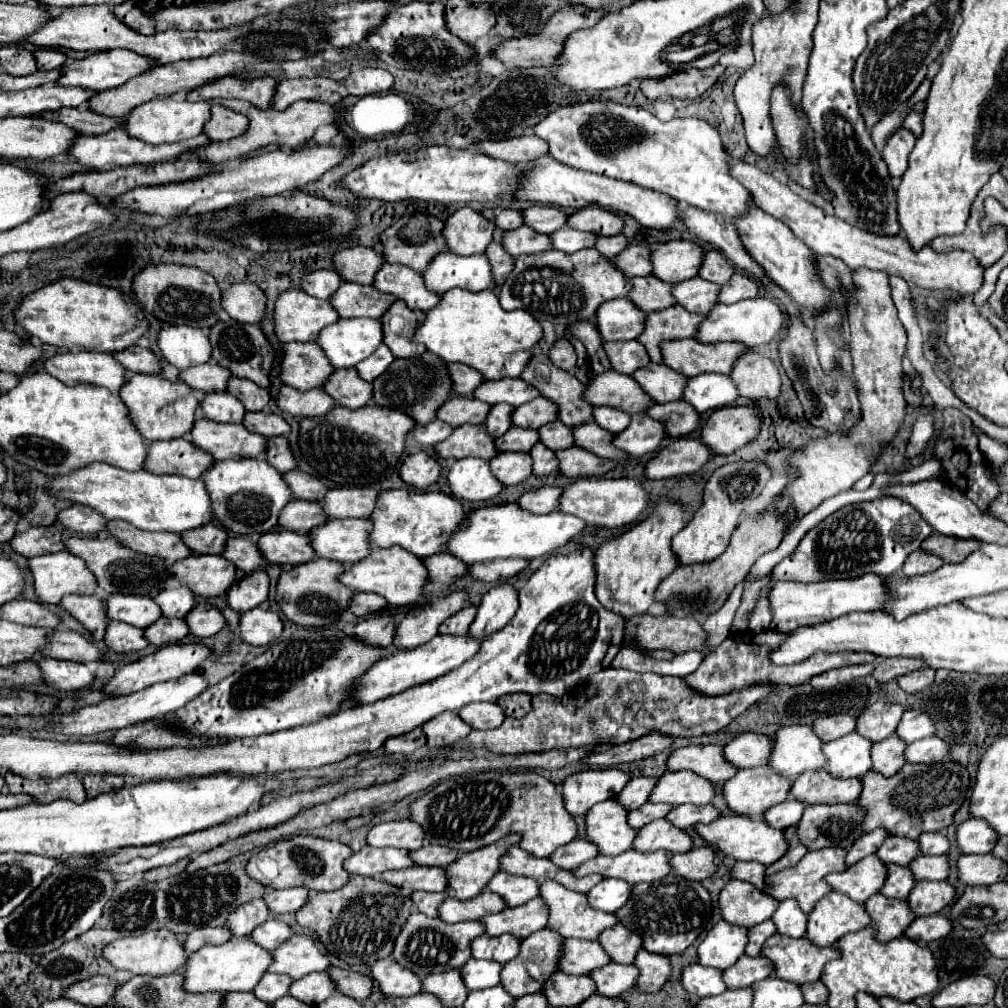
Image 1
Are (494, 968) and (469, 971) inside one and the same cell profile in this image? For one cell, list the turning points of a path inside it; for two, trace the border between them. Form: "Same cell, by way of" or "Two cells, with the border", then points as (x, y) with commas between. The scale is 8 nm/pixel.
Same cell, by way of (485, 968)

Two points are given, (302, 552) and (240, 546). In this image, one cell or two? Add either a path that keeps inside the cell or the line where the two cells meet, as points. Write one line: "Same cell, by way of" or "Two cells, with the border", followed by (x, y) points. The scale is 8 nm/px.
Two cells, with the border (256, 545), (258, 546), (259, 552), (262, 554), (262, 557), (265, 559), (266, 564)

